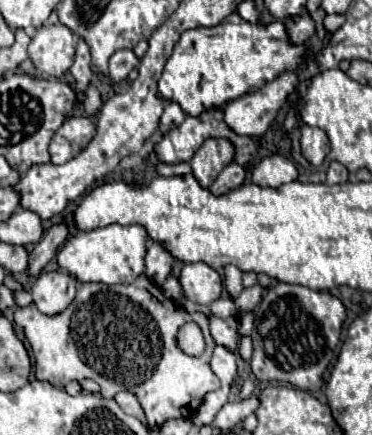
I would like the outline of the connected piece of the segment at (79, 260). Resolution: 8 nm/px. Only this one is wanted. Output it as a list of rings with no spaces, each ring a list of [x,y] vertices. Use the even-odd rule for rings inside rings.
[[[107,225],[93,231],[83,231],[65,241],[57,253],[59,269],[67,271],[81,283],[133,283],[143,275],[147,233],[141,225]]]

